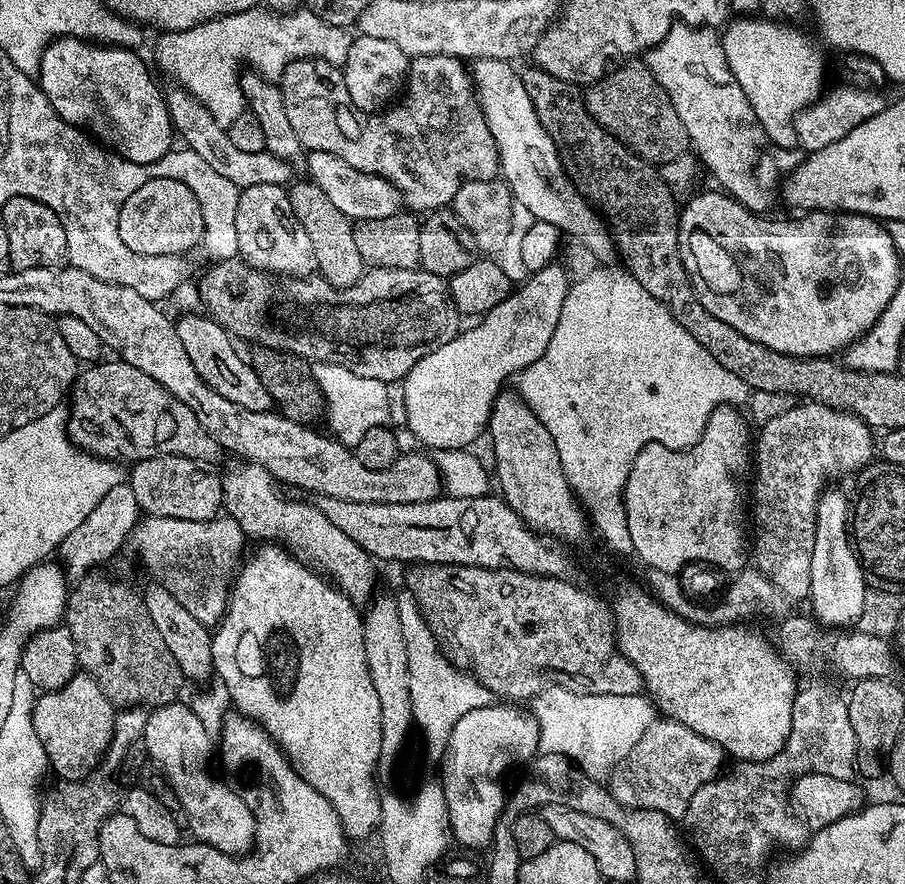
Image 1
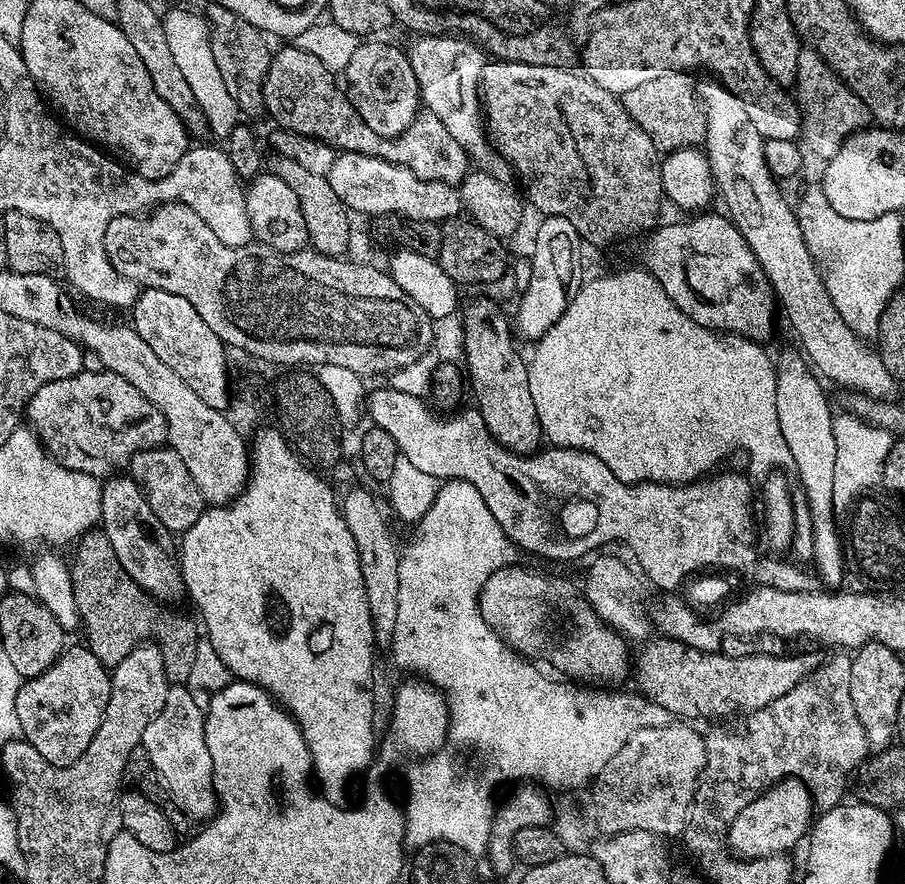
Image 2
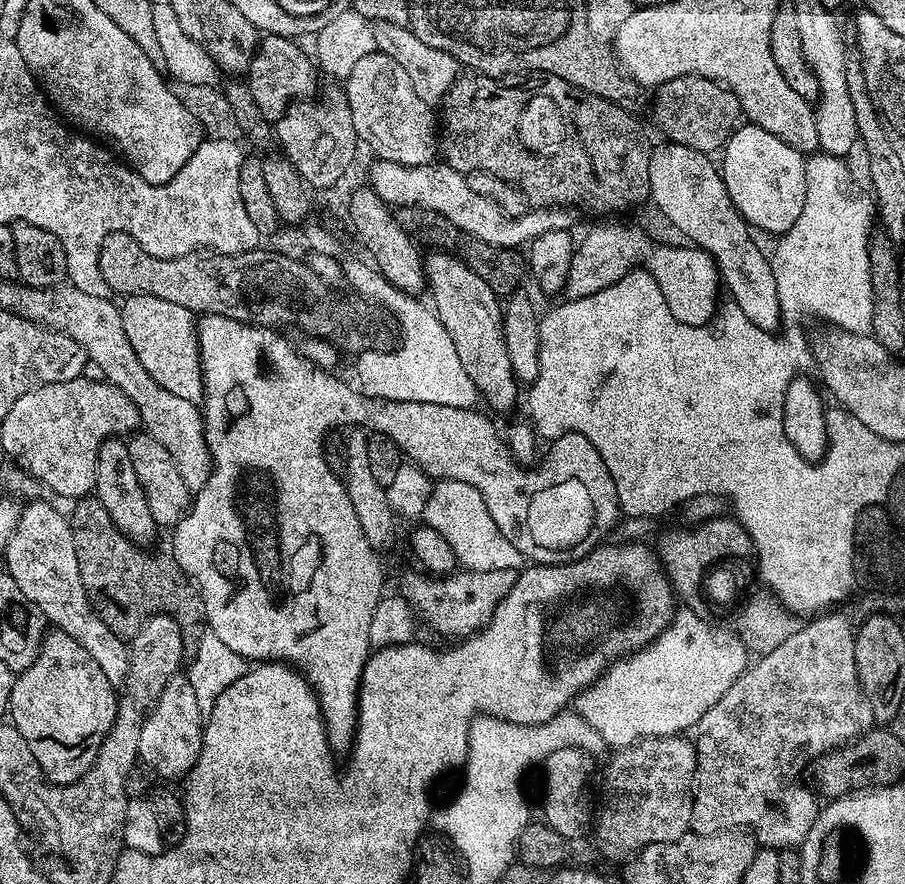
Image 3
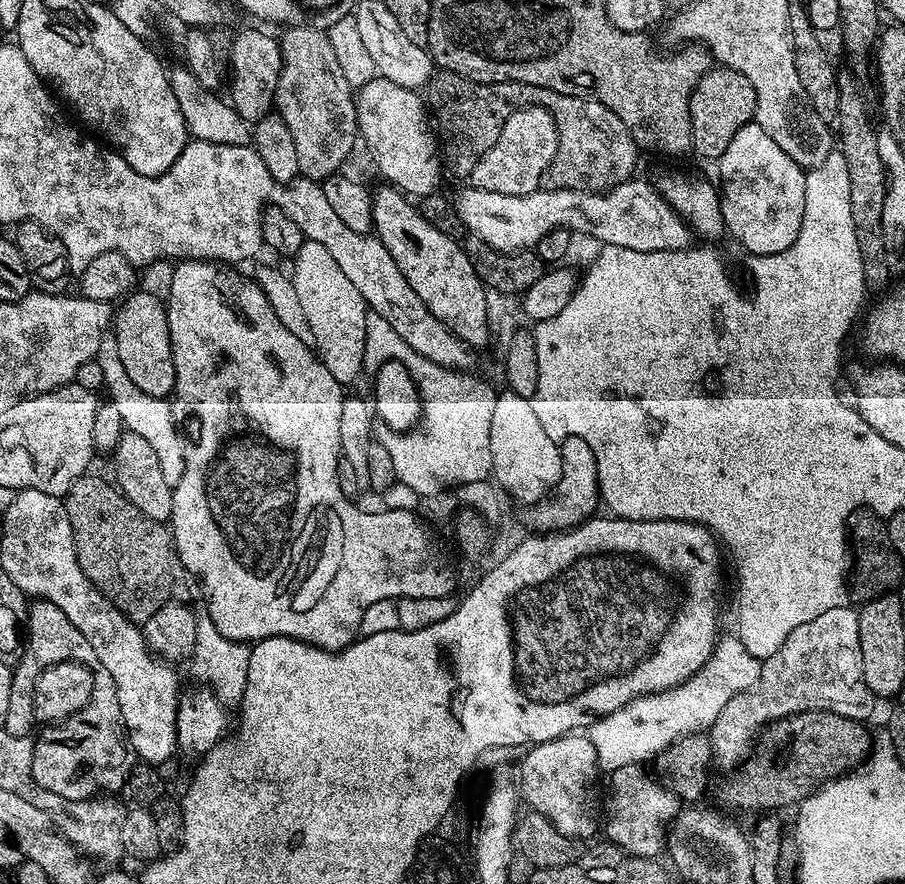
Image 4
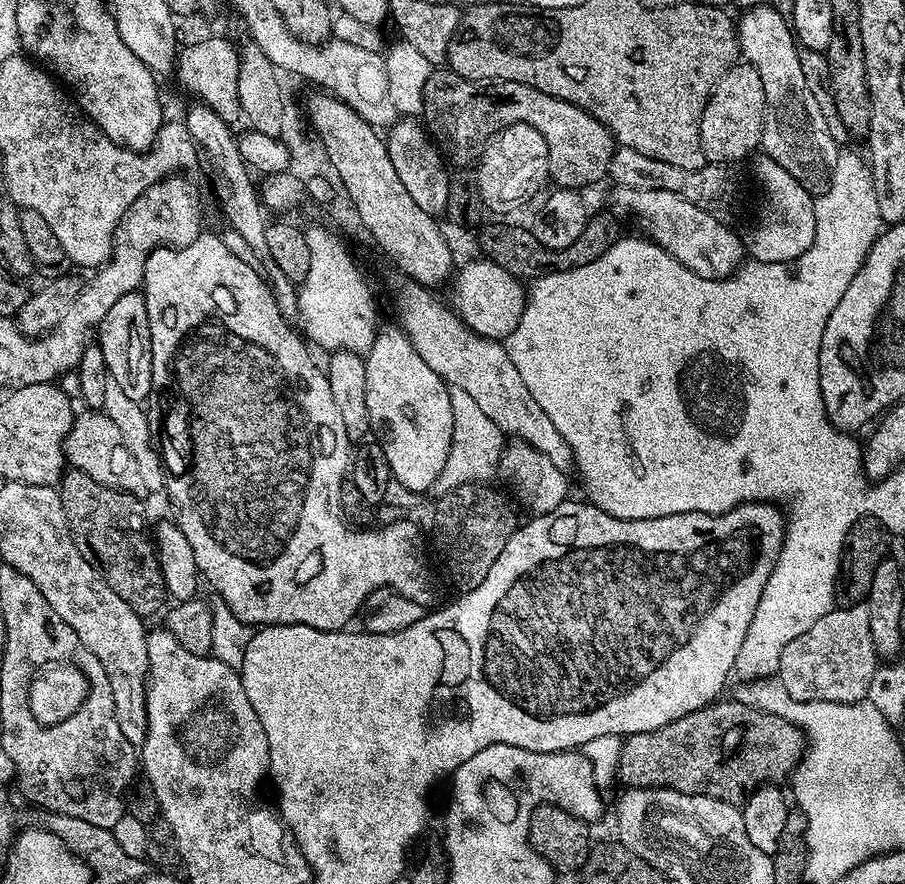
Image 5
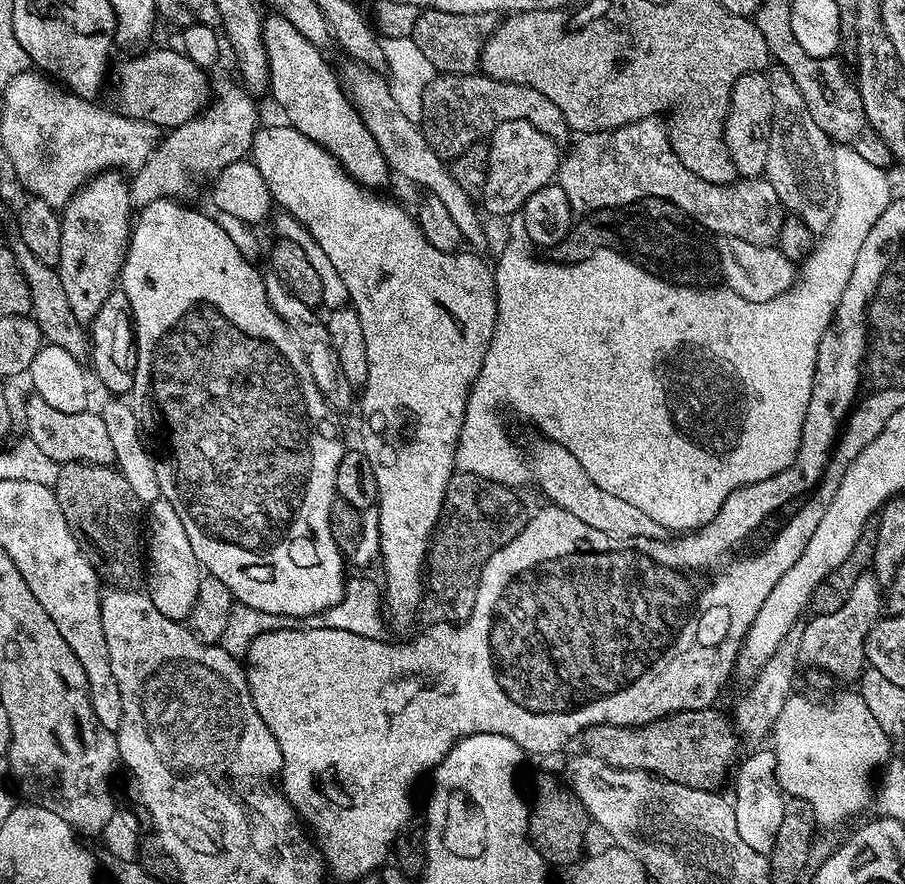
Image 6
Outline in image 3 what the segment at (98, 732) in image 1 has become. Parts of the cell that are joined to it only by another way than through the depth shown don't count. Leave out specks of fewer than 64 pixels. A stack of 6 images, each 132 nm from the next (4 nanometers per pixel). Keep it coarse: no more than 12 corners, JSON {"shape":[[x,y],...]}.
{"shape":[[45,631],[10,723],[49,785],[84,776],[118,692],[86,646]]}

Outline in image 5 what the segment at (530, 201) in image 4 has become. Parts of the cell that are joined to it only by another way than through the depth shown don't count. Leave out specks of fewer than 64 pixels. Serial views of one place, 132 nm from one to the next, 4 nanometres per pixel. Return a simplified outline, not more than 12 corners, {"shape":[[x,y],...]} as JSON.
{"shape":[[617,187],[621,217],[711,280],[746,256],[720,216],[670,190]]}

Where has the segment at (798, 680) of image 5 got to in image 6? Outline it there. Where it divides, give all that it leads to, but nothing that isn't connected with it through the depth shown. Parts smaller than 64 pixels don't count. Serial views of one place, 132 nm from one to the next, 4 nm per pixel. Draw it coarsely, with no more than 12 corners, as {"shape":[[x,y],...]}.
{"shape":[[860,576],[834,614],[813,615],[805,660],[840,680],[866,668],[882,585]]}

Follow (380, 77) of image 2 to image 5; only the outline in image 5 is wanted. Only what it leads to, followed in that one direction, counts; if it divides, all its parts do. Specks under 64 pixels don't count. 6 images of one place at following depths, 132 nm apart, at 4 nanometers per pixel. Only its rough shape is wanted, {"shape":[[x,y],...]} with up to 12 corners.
{"shape":[[416,118],[386,132],[390,162],[426,214],[446,213],[445,157]]}

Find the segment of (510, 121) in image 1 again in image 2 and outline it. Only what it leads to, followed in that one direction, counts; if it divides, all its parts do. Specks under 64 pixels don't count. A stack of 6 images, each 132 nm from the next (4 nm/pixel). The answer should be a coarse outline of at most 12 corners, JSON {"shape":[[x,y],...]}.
{"shape":[[420,34],[406,55],[420,99],[481,169],[510,165],[486,135],[486,56],[456,34]]}

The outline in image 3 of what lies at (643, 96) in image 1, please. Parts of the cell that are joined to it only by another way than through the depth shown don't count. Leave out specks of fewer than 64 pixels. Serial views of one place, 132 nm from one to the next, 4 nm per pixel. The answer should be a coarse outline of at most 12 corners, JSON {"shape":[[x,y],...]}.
{"shape":[[705,76],[659,85],[663,139],[719,153],[742,120],[733,92]]}

